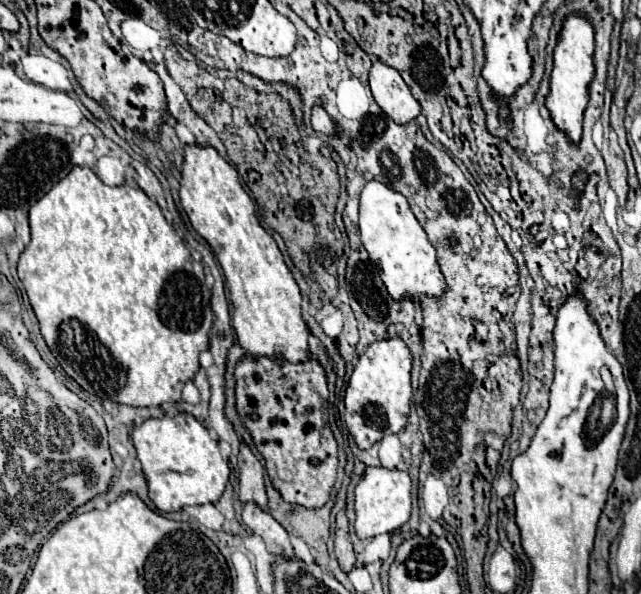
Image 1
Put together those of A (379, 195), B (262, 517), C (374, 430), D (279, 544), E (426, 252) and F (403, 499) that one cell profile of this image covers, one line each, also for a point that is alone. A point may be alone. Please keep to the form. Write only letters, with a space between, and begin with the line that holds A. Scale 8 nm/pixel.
A E
B D
C
F

